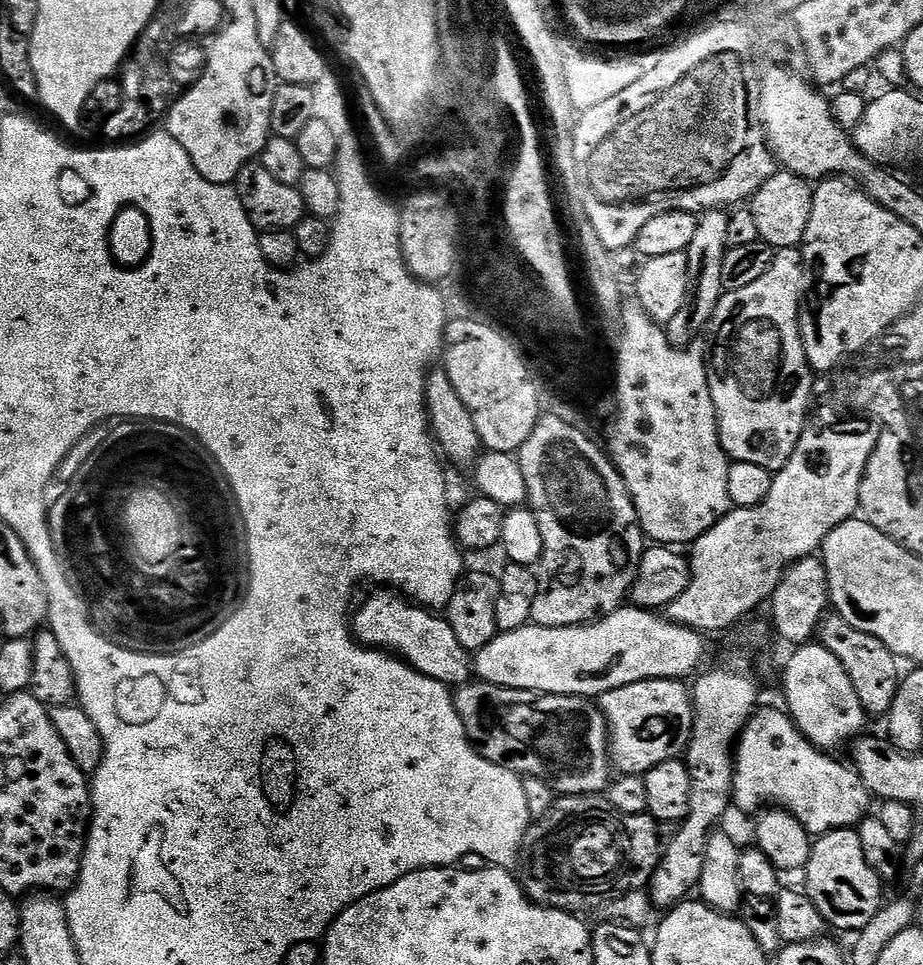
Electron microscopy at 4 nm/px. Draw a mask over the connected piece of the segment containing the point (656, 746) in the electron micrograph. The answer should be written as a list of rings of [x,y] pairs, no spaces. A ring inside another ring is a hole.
[[[643,680],[618,690],[610,690],[598,697],[599,711],[603,712],[610,733],[610,755],[617,773],[625,776],[643,776],[654,766],[685,755],[692,738],[692,693],[687,683],[679,680]]]

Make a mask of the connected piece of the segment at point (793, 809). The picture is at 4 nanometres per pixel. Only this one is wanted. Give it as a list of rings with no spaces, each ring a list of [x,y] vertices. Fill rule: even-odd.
[[[761,707],[749,716],[734,745],[734,771],[732,773],[732,804],[744,812],[759,813],[765,806],[790,813],[813,837],[826,835],[839,828],[853,828],[869,815],[870,794],[859,776],[847,763],[831,760],[831,755],[812,745],[811,739],[796,727],[787,711],[775,712]]]

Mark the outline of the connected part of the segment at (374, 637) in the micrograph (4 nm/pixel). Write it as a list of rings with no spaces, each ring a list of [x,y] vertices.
[[[384,586],[377,587],[375,591],[350,616],[352,635],[363,647],[387,650],[391,655],[403,658],[414,670],[449,686],[466,684],[473,679],[473,657],[464,649],[462,642],[458,642],[443,615],[432,610],[416,610],[408,620],[409,601],[403,595]]]

